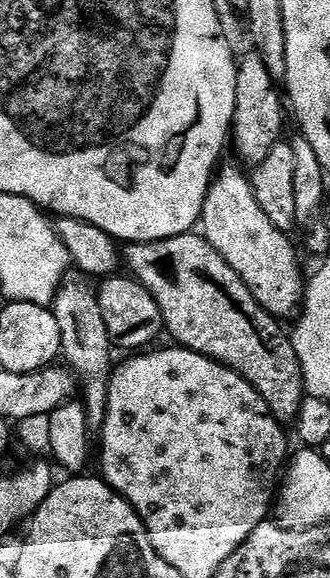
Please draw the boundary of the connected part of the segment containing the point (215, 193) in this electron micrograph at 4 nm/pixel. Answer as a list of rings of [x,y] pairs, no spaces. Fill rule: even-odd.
[[[240,166],[223,167],[210,182],[199,220],[200,234],[204,235],[211,249],[223,257],[223,261],[239,273],[257,304],[274,319],[285,321],[288,315],[293,317],[298,314],[307,286],[306,276],[301,276],[301,267],[297,264],[293,243],[289,240],[290,236],[275,229],[267,213],[259,209],[250,176],[246,172],[244,175]]]

